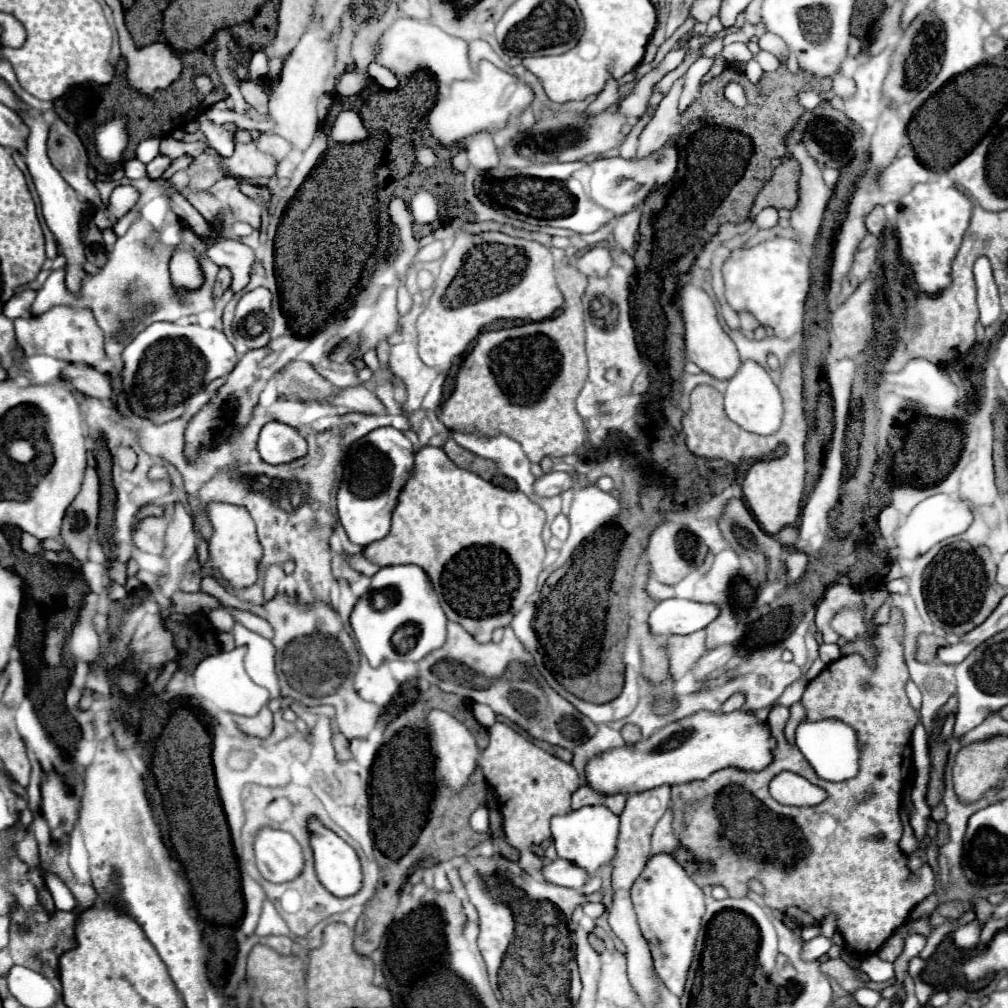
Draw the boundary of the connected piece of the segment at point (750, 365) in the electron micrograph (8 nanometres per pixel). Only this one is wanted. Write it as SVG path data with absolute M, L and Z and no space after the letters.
M743 361L735 379L729 379L725 391L725 411L733 423L757 435L773 435L781 427L783 419L783 403L779 389L771 381L769 373L755 361Z

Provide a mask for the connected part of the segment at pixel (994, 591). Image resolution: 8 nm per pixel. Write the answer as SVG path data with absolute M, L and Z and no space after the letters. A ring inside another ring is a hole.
M957 541L937 553L923 573L923 593L929 609L943 623L945 631L963 635L981 625L993 613L1005 597L1005 589L997 585L995 573L997 563L985 547L971 547L967 541Z

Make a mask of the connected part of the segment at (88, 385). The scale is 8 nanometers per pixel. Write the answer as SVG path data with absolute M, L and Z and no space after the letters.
M69 363L61 369L61 377L65 377L79 393L97 397L97 399L111 399L111 385L103 373L95 371L93 367L83 367Z

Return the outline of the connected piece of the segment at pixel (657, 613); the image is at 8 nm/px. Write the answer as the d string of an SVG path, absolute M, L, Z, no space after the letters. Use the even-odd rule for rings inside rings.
M665 599L649 613L647 625L653 637L687 635L707 627L719 609L715 605L693 603L687 599Z

